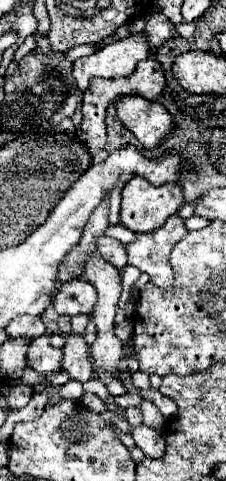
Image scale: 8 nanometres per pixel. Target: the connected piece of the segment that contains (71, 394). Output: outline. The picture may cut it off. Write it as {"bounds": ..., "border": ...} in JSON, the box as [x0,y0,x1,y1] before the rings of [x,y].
{"bounds":[47,382,83,406],"border":[[[67,382],[65,386],[61,386],[47,402],[47,406],[55,406],[61,400],[79,400],[83,396],[83,384],[75,384],[75,382]]]}

